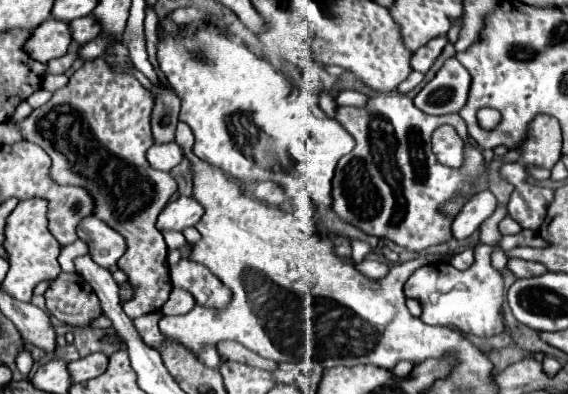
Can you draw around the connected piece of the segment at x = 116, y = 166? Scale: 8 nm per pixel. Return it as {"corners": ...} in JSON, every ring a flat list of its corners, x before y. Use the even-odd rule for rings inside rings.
{"corners":[[106,54,94,60,88,60,74,72,70,82,56,90,52,100,44,106,36,108,26,120,20,122,22,134,26,134,26,140,38,144,52,160,50,166,50,178,56,184,74,184,82,186,94,196,96,212,94,216,104,220,110,228,118,230,126,242,128,250,118,260,118,268,128,274,128,282,136,286,136,296,122,304,124,312,134,320,142,314,158,312,164,302,168,300,168,294,172,290,170,274,168,274,168,246,164,242,162,232,156,228,158,214,170,200,170,196,176,192,176,182,168,172,158,172,150,168,146,160,146,150,154,144,152,132,150,132,150,114,154,108,154,94,148,92,130,72,116,72,108,62]]}

